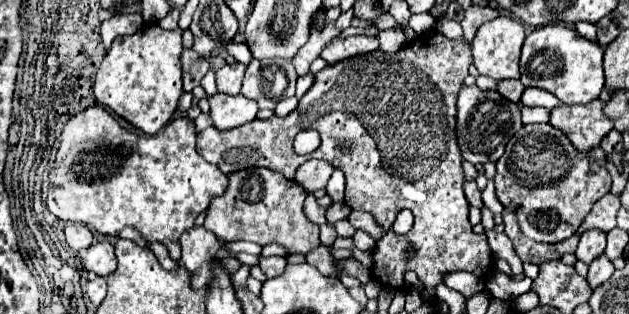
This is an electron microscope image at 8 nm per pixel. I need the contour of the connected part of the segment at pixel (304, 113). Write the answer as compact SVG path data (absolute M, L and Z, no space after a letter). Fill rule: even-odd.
M430 30L426 34L420 34L412 44L404 46L402 50L398 50L396 54L386 54L382 50L376 50L372 54L362 54L362 56L354 56L350 60L340 60L338 64L330 64L326 68L322 68L318 74L314 74L314 86L300 98L298 102L298 108L294 112L290 112L288 116L284 118L278 118L278 116L272 116L268 120L252 120L244 126L238 126L238 128L232 128L232 130L218 130L214 126L206 128L204 132L198 134L198 142L196 142L196 148L198 152L214 166L218 166L224 174L230 174L230 172L238 172L242 168L252 168L252 166L264 166L264 168L270 168L274 172L280 172L284 174L286 178L294 180L294 174L296 174L296 168L300 164L304 164L308 158L320 158L320 160L326 160L330 162L334 168L342 170L344 172L344 178L346 178L346 206L352 208L352 210L366 210L370 212L380 226L386 228L386 234L382 236L382 240L376 244L372 256L374 256L374 266L372 266L372 278L384 286L384 288L402 288L404 286L404 272L408 270L414 270L420 278L420 282L424 284L424 288L432 294L434 292L434 286L442 282L444 274L446 272L452 272L452 270L468 270L468 272L474 272L476 276L480 278L488 278L490 272L494 272L494 258L492 258L492 252L490 252L490 246L486 242L486 236L484 234L474 234L472 232L472 224L468 220L468 200L464 196L464 190L462 190L462 182L464 182L464 172L462 172L462 154L460 154L460 148L458 148L458 142L456 142L456 98L458 98L458 92L462 88L462 80L468 76L468 66L472 64L472 52L470 52L470 46L464 42L464 40L448 40L444 38L440 32L436 30ZM300 130L316 130L320 134L320 146L308 154L308 156L298 156L292 148L292 142L294 142L294 136L300 132ZM404 208L412 210L414 214L414 226L410 228L408 234L400 236L400 234L394 234L392 232L392 222L396 220L398 212L402 212ZM408 248L414 248L416 250L416 256L412 258L406 258L406 250Z

